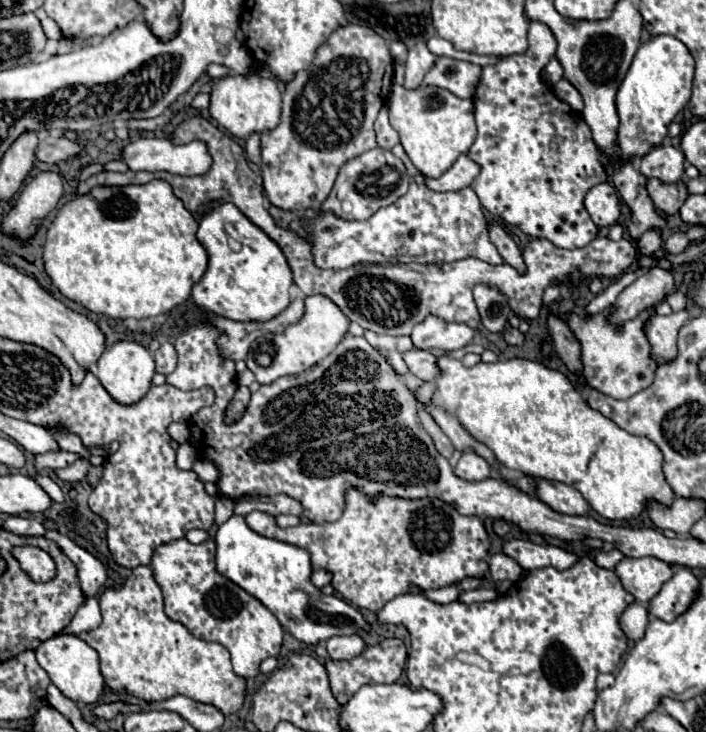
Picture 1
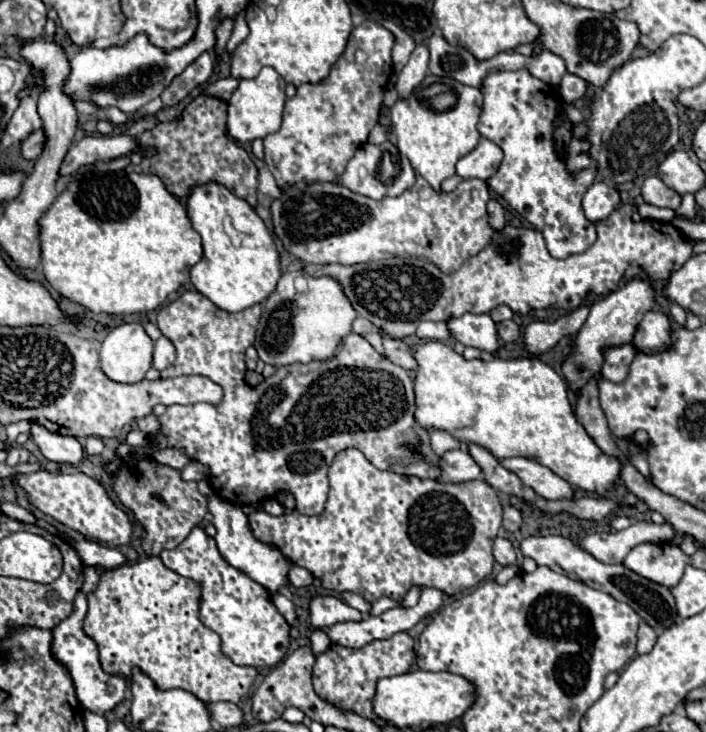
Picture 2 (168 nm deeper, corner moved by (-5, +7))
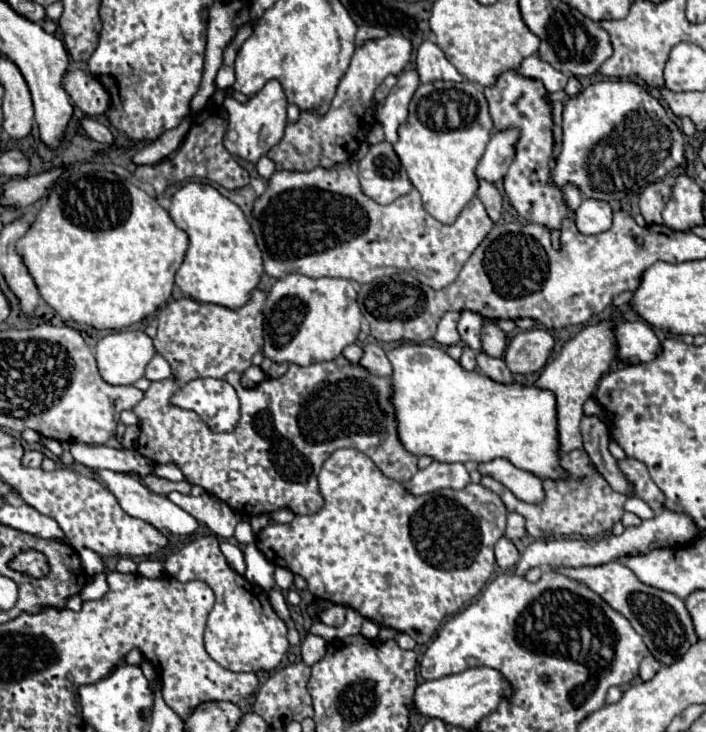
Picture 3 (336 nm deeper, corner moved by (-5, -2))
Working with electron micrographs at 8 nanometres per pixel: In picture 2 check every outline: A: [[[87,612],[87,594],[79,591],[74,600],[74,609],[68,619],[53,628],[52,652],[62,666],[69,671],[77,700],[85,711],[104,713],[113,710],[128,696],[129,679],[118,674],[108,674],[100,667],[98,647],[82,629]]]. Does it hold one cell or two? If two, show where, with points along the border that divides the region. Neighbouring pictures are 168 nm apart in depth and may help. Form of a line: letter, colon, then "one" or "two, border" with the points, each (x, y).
A: one

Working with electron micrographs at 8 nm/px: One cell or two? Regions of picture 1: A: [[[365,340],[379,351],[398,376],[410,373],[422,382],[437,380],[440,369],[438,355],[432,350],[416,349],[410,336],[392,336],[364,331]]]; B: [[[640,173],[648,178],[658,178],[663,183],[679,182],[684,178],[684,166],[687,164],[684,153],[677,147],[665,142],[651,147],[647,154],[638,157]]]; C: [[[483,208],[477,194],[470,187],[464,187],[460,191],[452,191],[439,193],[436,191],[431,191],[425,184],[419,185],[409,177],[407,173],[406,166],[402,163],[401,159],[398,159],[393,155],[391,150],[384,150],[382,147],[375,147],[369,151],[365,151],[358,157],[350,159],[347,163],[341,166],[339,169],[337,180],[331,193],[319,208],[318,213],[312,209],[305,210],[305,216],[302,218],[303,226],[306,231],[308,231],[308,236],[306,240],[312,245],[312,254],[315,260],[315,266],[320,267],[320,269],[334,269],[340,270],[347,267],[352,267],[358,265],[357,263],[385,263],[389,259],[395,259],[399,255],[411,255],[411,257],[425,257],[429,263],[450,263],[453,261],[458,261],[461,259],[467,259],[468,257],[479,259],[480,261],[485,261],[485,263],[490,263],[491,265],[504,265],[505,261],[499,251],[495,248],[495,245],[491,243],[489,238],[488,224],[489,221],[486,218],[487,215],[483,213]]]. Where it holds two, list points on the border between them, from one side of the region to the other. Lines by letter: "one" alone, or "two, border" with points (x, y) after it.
A: two, border (413, 348), (410, 348), (402, 355), (402, 359), (410, 372)
B: one
C: two, border (412, 180), (404, 194), (363, 220), (343, 219), (319, 209)

